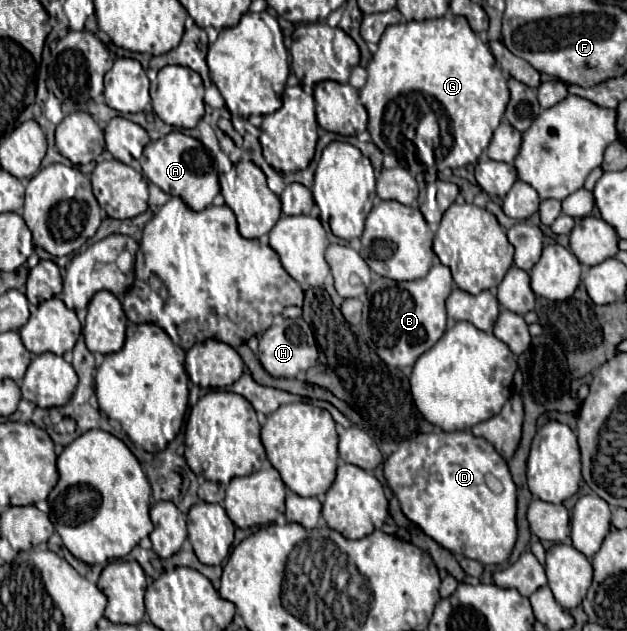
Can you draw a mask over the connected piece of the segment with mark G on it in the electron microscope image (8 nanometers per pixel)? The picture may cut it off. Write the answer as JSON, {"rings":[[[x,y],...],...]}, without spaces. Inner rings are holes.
{"rings":[[[443,16],[389,26],[367,66],[367,84],[359,92],[359,98],[369,114],[367,130],[375,146],[383,154],[395,156],[399,166],[415,174],[415,164],[421,164],[421,170],[429,166],[415,138],[411,138],[427,116],[435,116],[439,126],[437,136],[433,136],[437,142],[431,140],[431,144],[425,144],[425,148],[437,146],[437,156],[431,156],[435,166],[443,170],[445,166],[461,168],[475,164],[505,114],[509,90],[507,78],[497,68],[489,46],[479,40],[467,20],[461,16]],[[443,120],[447,122],[447,134],[441,132]]]}

